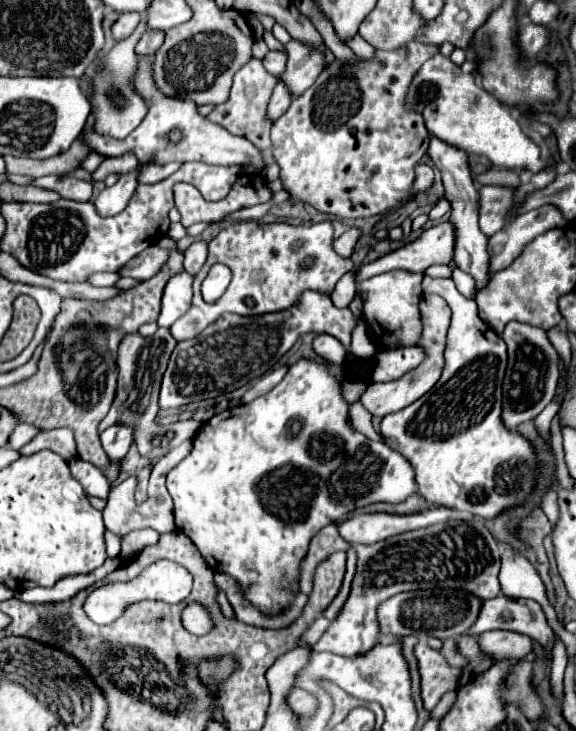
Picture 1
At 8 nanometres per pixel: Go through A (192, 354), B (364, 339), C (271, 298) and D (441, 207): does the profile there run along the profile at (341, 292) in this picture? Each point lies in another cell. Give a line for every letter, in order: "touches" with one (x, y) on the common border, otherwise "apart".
A: touches (335, 305)
B: apart
C: touches (339, 279)
D: apart

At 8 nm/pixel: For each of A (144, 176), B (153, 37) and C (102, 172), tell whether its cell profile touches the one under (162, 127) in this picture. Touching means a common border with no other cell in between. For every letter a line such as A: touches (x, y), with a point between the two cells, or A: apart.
A: touches (154, 164)
B: touches (144, 55)
C: touches (125, 154)

